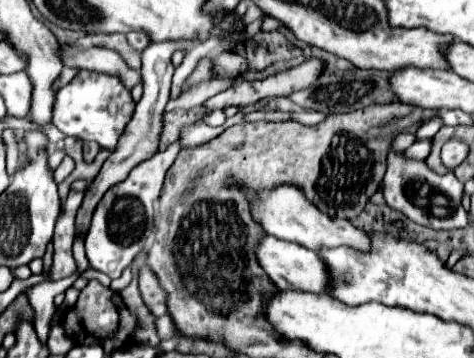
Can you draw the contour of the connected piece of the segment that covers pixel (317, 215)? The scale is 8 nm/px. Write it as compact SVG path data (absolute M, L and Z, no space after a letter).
M281 185L281 187L271 189L271 191L255 193L255 195L249 197L249 201L251 201L251 207L253 207L255 221L259 221L269 235L275 235L283 241L299 243L299 245L303 245L305 249L311 249L311 251L319 251L321 247L333 249L333 247L341 247L341 245L361 249L361 251L367 251L367 253L371 251L371 237L369 237L367 231L357 229L347 219L329 217L329 215L321 213L293 185Z

